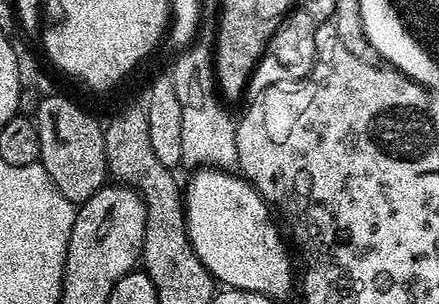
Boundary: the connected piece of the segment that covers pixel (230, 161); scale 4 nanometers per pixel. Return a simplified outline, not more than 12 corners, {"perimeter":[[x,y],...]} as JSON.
{"perimeter":[[193,44],[170,77],[182,104],[182,163],[231,171],[236,122],[213,47]]}

